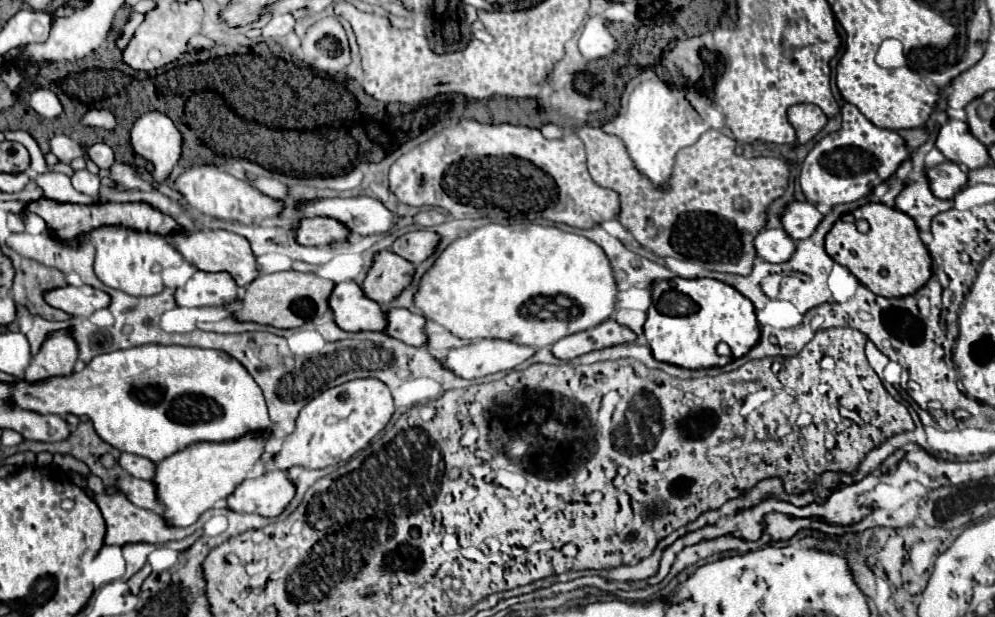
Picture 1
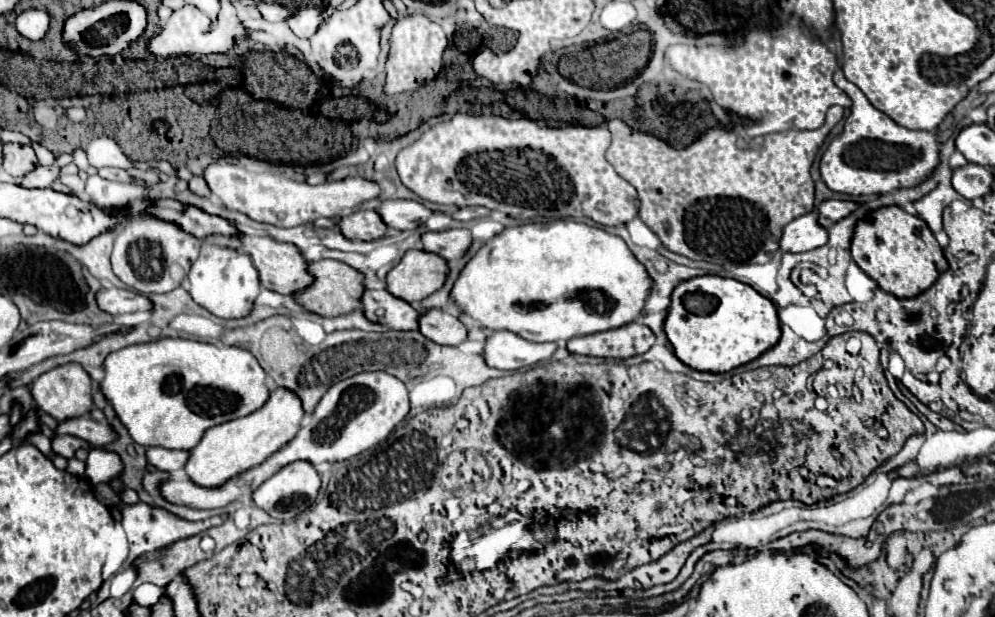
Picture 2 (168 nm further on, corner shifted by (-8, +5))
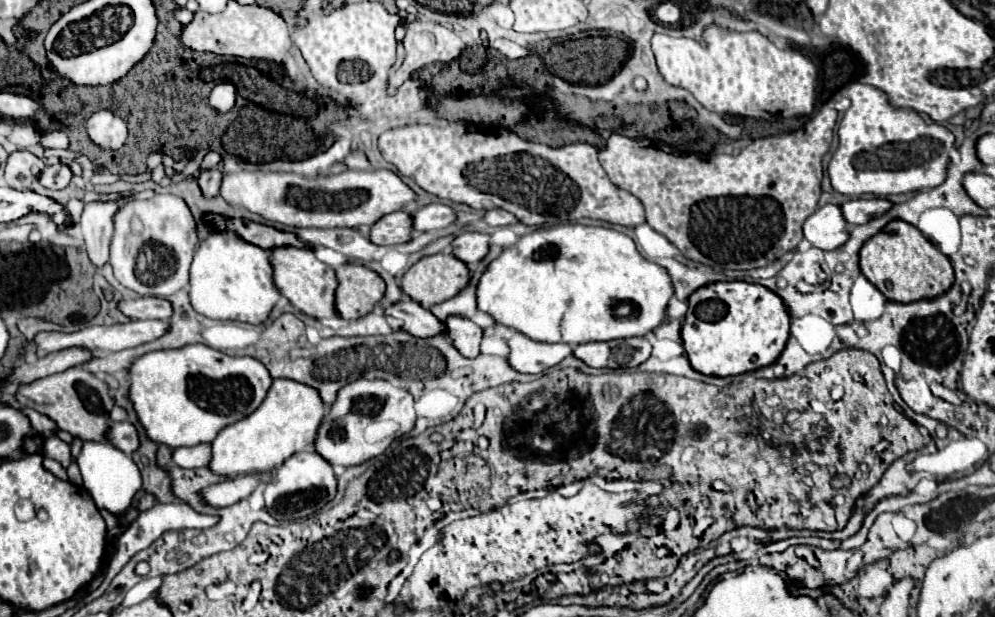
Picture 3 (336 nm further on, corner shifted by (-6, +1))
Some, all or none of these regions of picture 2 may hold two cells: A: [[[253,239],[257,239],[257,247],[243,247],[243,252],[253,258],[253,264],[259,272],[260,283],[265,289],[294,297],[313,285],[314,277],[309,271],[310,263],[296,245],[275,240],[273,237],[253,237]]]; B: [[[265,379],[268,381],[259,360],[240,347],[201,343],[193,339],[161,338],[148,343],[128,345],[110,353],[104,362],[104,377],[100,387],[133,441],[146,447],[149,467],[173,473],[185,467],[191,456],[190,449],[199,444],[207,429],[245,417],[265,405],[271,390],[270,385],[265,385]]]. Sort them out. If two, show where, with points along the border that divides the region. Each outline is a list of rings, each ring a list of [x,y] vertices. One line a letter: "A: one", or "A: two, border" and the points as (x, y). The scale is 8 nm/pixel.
A: one
B: two, border (146, 448), (149, 446), (164, 446), (167, 448), (189, 450)

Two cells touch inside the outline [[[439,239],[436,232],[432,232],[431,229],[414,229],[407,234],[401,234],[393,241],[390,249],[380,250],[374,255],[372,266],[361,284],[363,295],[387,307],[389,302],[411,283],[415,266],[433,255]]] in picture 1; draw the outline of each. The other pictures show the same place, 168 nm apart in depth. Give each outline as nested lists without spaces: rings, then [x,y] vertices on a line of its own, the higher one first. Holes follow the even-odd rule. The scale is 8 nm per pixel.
[[[414,229],[397,237],[390,249],[416,266],[433,255],[439,239],[436,232],[432,232],[431,229]]]
[[[391,249],[380,250],[374,255],[372,266],[361,284],[363,295],[387,307],[411,283],[414,268],[415,265],[393,253]]]

